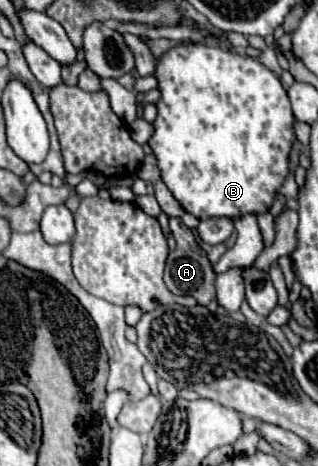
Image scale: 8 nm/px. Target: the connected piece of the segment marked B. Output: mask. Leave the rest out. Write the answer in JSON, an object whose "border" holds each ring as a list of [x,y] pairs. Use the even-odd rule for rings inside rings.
{"border":[[[180,45],[160,57],[156,79],[162,97],[156,103],[158,117],[154,121],[154,135],[148,143],[158,157],[162,181],[180,205],[198,219],[236,219],[246,213],[258,215],[268,211],[276,197],[276,189],[286,179],[288,153],[294,139],[294,115],[286,89],[278,77],[256,59],[242,57],[222,47]]]}

